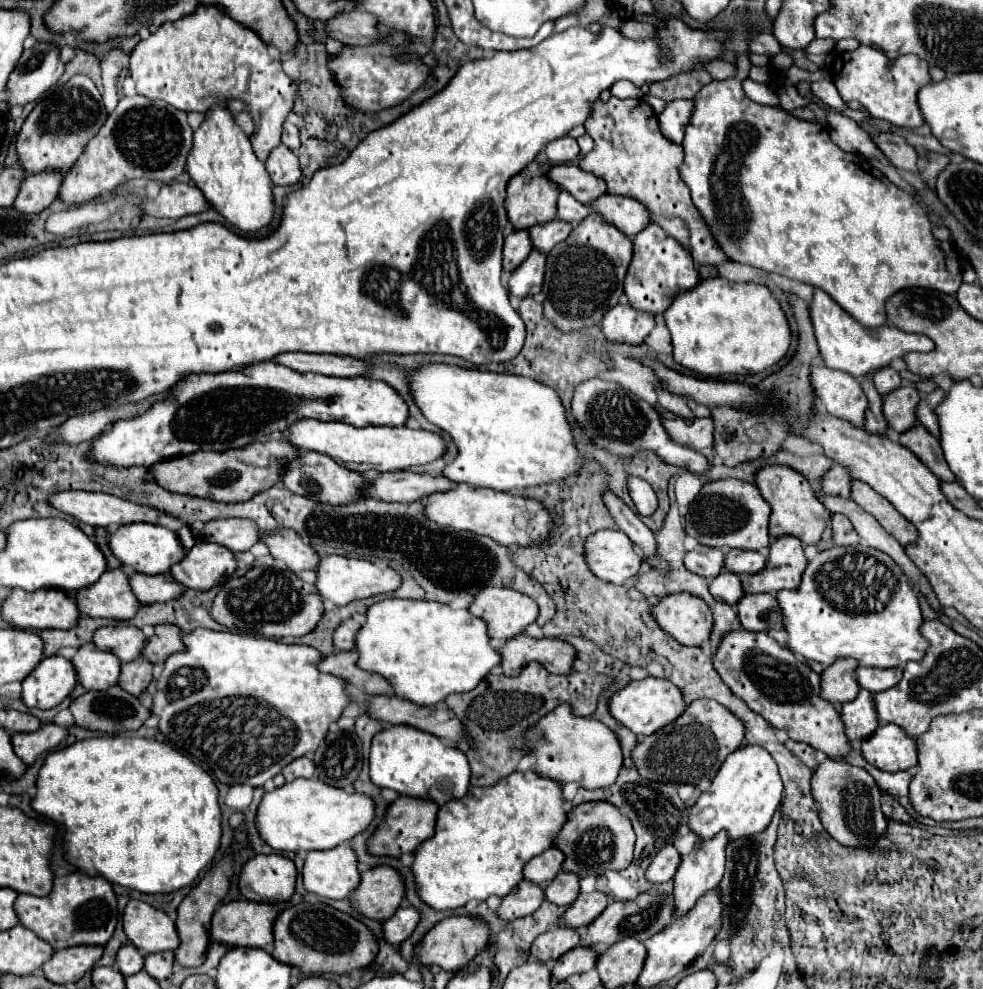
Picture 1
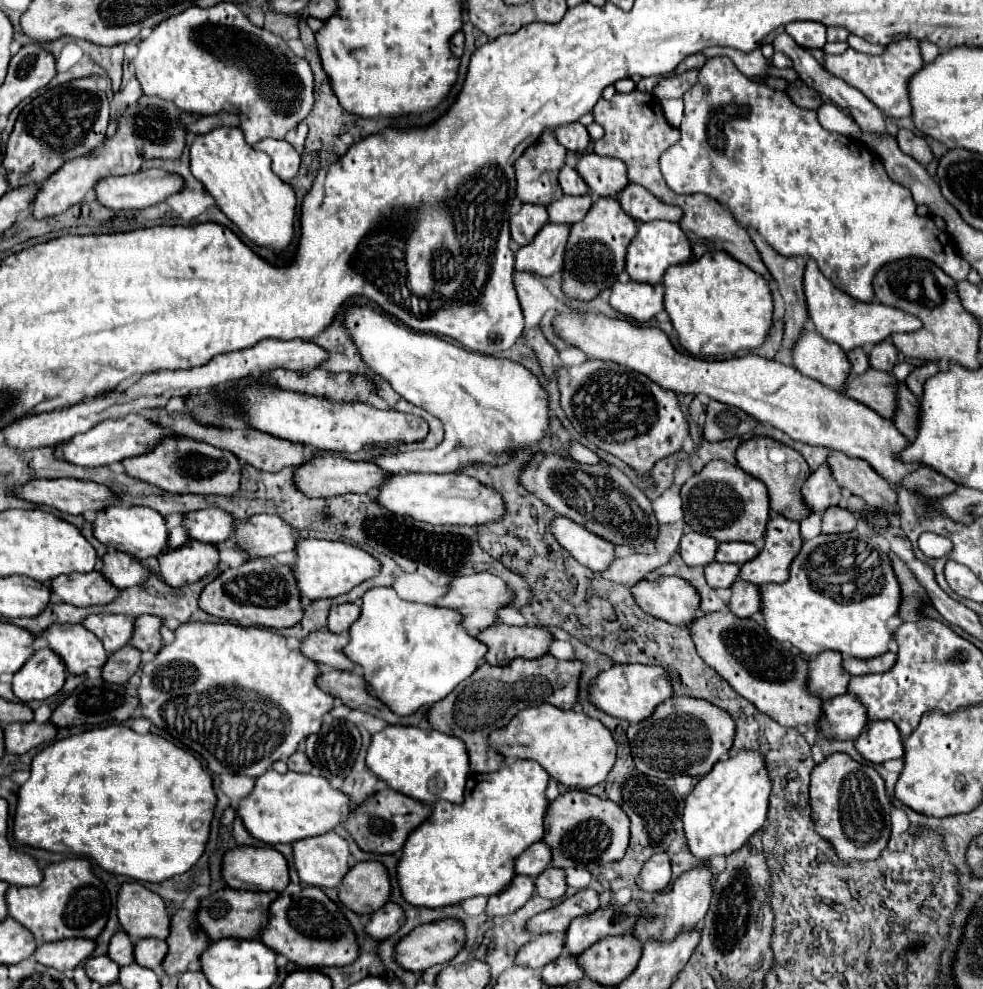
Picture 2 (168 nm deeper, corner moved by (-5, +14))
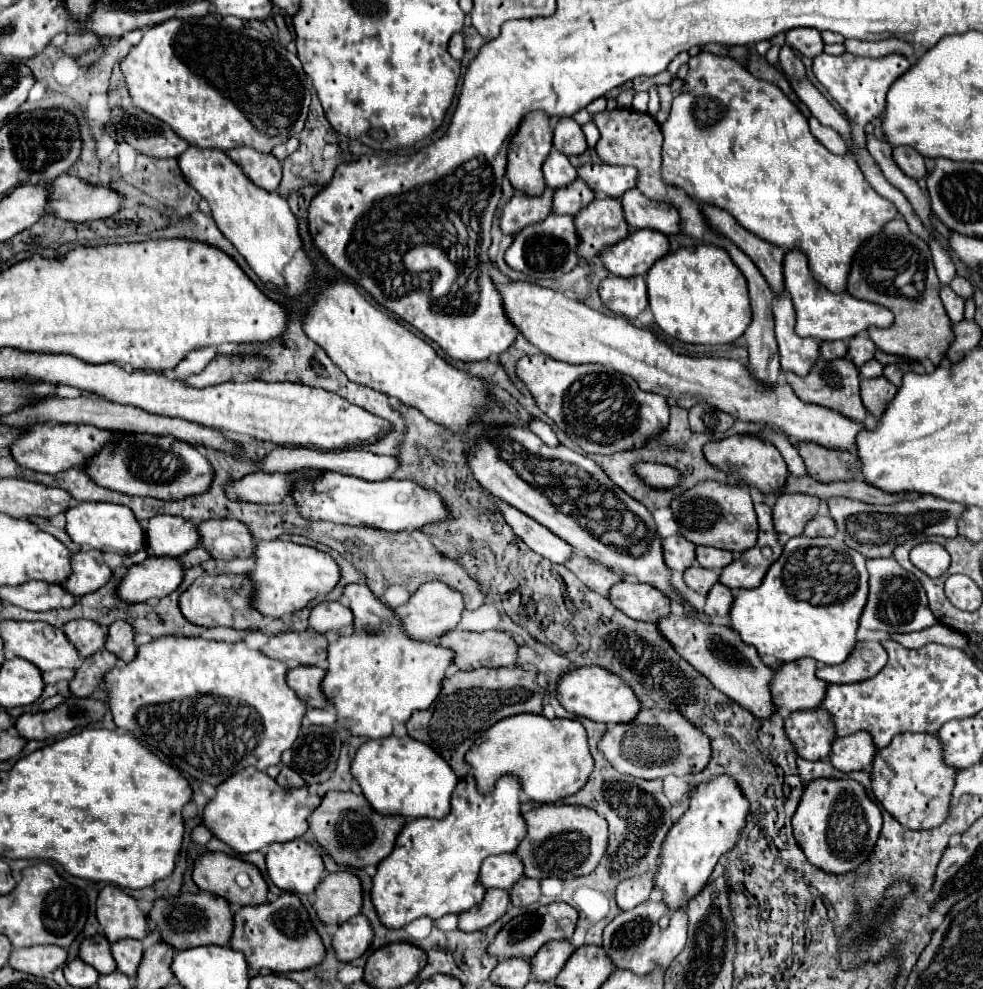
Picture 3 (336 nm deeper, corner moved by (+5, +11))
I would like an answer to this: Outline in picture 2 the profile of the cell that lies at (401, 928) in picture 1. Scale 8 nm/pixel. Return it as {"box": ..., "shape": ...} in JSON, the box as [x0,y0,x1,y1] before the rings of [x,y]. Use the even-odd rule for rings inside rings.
{"box":[364,903,404,941],"shape":[[[386,903],[382,909],[370,915],[370,921],[364,925],[364,933],[374,941],[384,941],[400,929],[402,917],[404,913],[396,903]]]}

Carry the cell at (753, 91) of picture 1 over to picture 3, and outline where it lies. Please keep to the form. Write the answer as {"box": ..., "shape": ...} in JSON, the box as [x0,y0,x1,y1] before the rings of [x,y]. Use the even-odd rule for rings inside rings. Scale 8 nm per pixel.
{"box":[808,116,848,154],"shape":[[[813,116],[808,119],[808,122],[812,134],[814,134],[830,152],[834,152],[834,154],[846,154],[846,152],[848,152],[846,140],[844,140],[834,128],[828,128],[828,126],[820,124]]]}

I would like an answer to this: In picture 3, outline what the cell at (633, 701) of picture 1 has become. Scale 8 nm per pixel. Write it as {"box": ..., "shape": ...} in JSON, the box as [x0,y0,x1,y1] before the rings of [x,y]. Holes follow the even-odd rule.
{"box":[558,666,642,724],"shape":[[[600,666],[578,668],[578,670],[562,676],[560,686],[558,686],[558,700],[568,712],[582,716],[582,718],[590,718],[594,722],[602,722],[602,724],[632,722],[642,710],[640,698],[632,692],[632,688],[628,688],[628,684],[624,684],[624,680],[620,680],[620,676],[616,676],[614,672],[608,672]]]}

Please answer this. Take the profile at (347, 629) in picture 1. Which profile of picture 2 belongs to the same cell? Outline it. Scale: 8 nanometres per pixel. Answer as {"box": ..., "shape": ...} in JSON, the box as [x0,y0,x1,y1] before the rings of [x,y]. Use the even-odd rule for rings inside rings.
{"box":[328,603,360,633],"shape":[[[356,603],[332,605],[328,613],[328,629],[332,633],[348,633],[350,625],[360,617],[360,607]]]}

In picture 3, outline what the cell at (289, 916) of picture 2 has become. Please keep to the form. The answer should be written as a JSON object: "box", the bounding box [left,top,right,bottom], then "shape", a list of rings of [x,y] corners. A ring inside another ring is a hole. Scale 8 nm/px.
{"box":[230,892,326,972],"shape":[[[284,892],[274,902],[260,906],[244,906],[234,912],[234,934],[230,946],[244,952],[248,966],[254,970],[268,968],[272,972],[294,972],[318,966],[326,958],[326,948],[316,932],[308,910],[292,892]]]}

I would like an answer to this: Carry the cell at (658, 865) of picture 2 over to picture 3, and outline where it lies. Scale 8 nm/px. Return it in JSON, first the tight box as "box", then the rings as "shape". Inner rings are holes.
{"box":[616,872,654,910],"shape":[[[646,872],[644,876],[632,876],[618,884],[616,902],[622,910],[632,910],[634,906],[648,900],[652,888],[654,888],[654,876],[650,872]]]}

